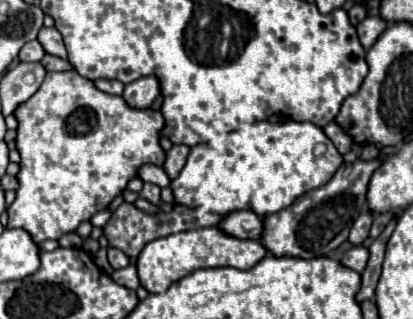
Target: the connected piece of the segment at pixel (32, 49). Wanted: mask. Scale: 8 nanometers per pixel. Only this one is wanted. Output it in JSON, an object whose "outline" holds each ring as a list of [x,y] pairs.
{"outline":[[[30,41],[30,43],[26,43],[26,45],[20,49],[18,59],[20,59],[20,61],[40,61],[42,55],[44,55],[42,45],[40,45],[38,41]]]}

